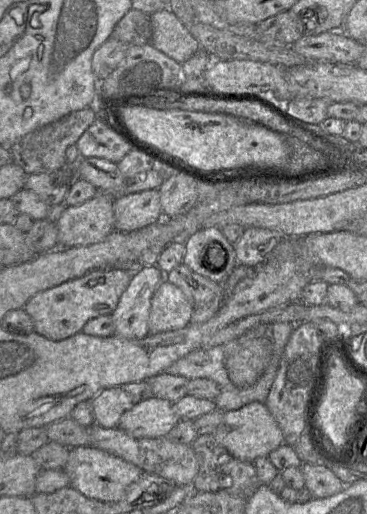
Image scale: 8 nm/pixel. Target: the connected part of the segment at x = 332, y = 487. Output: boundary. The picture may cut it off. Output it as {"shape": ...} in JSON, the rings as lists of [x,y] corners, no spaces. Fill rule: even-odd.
{"shape":[[[323,462],[318,464],[303,463],[301,471],[305,487],[314,498],[326,498],[339,493],[345,484]]]}

